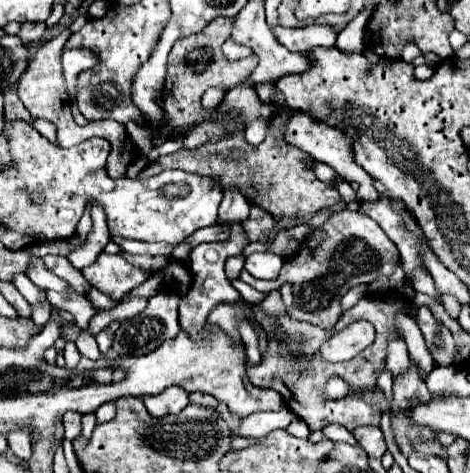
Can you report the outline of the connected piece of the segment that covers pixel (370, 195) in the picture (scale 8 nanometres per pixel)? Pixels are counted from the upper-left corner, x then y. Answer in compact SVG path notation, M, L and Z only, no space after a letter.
M292 109L292 115L288 115L290 119L286 121L288 127L286 127L286 131L284 131L284 141L290 143L290 145L294 145L294 147L298 145L298 147L300 147L304 153L308 153L310 157L328 163L338 175L344 175L346 181L356 181L356 183L360 185L360 189L358 189L358 199L360 199L360 201L378 199L378 191L374 189L370 175L368 175L360 165L354 163L354 157L350 157L350 155L352 155L350 137L344 137L344 133L340 133L338 129L328 129L324 123L312 123L312 119L310 119L308 115L306 115L306 117L302 117L302 115L304 115L302 111L294 111L294 109Z

